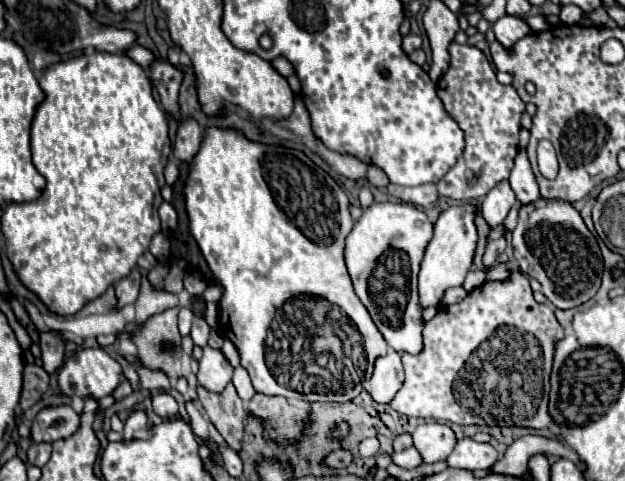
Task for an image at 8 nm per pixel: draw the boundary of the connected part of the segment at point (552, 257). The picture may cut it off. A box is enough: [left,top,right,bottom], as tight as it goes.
[512,197,604,309]

